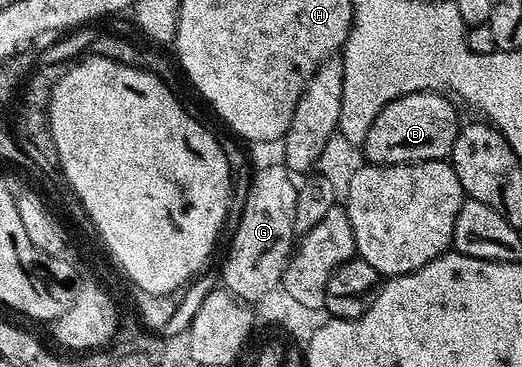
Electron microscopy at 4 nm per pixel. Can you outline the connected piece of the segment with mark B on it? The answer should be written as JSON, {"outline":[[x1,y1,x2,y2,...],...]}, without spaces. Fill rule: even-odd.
{"outline":[[417,90,392,100,382,109,380,116,372,120,368,136,360,143,365,161,375,166,399,166,449,159,460,129,458,110,453,104,445,93,432,90]]}

